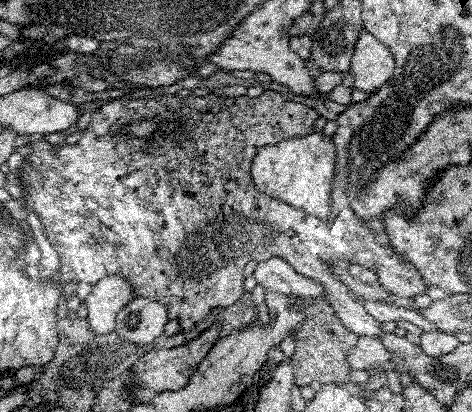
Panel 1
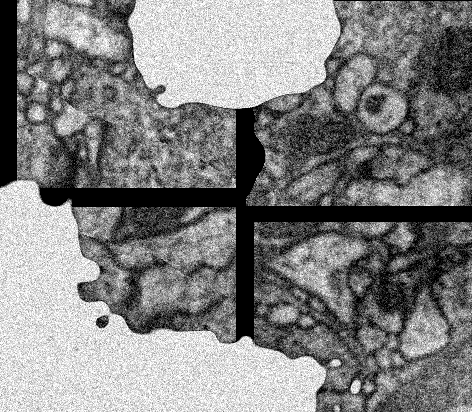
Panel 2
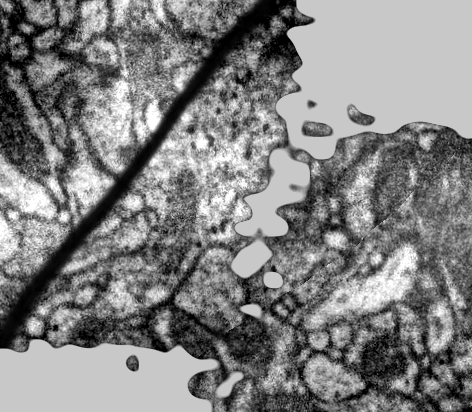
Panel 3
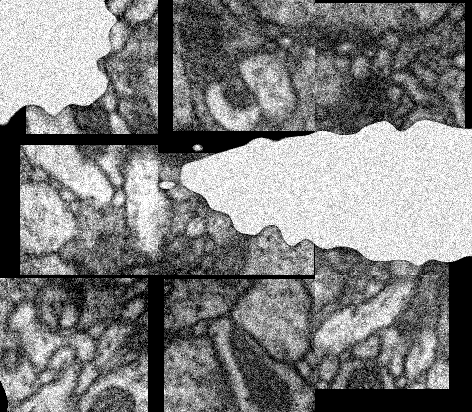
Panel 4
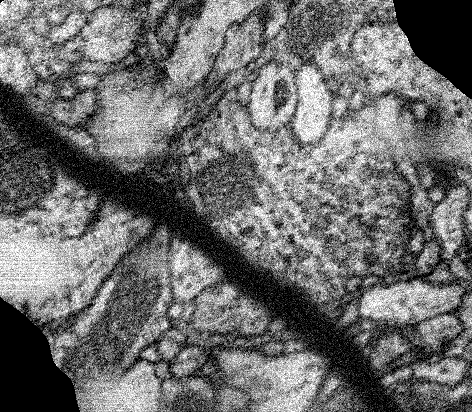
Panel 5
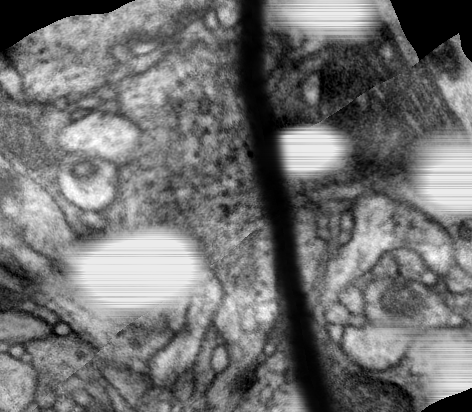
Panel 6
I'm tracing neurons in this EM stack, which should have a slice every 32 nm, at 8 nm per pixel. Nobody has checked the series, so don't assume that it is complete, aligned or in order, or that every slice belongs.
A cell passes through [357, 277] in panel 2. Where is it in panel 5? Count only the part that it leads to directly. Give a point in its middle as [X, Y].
[231, 402]

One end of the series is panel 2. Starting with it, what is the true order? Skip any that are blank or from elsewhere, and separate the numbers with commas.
2, 5, 1, 6, 3, 4

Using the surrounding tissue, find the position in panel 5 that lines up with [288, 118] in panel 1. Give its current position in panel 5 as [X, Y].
[228, 304]

